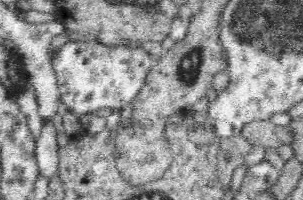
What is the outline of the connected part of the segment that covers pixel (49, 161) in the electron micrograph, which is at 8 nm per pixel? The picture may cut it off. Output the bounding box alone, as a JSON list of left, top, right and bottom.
[35,123,59,179]

